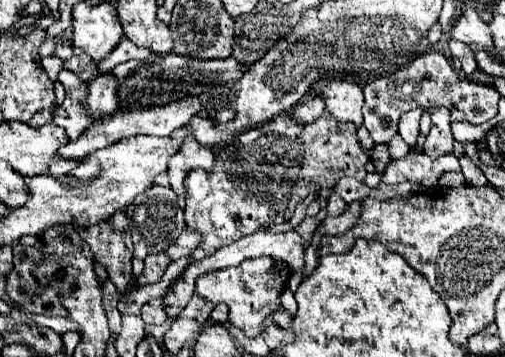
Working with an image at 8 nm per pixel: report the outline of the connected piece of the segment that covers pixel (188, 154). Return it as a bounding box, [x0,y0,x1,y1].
[167,136,215,198]

